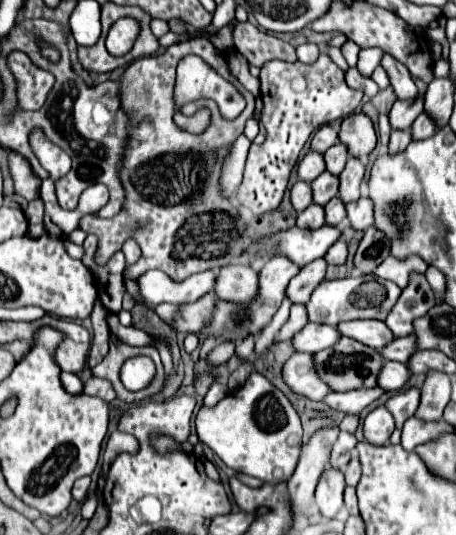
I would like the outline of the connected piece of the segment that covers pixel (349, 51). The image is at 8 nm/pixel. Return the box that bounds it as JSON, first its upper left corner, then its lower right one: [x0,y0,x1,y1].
[342,40,360,67]

